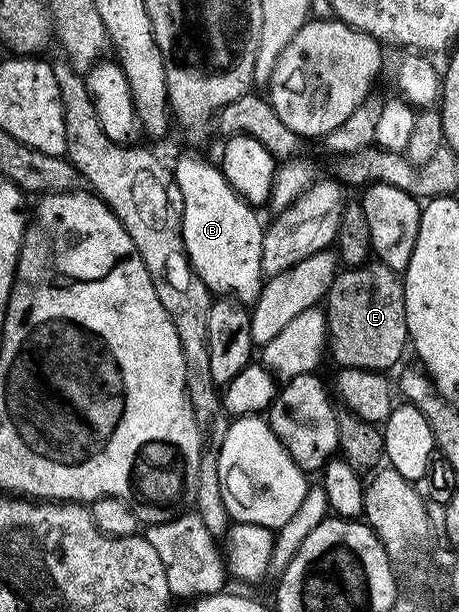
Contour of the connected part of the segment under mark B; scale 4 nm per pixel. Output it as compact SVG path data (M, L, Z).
M187 154L179 163L174 163L175 183L181 188L183 197L183 239L191 266L212 295L222 296L244 304L254 304L262 291L265 275L261 268L264 223L259 223L256 211L229 184L222 169L195 154Z

